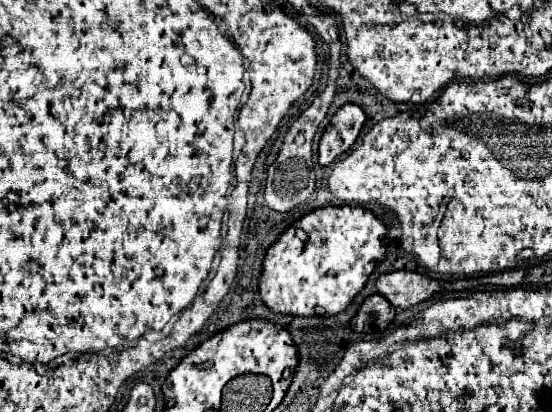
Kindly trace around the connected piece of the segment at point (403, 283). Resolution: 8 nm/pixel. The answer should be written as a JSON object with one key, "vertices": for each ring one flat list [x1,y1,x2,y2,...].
{"vertices":[[393,271,377,279,377,291,395,307,407,309,437,293,437,281,415,271]]}

